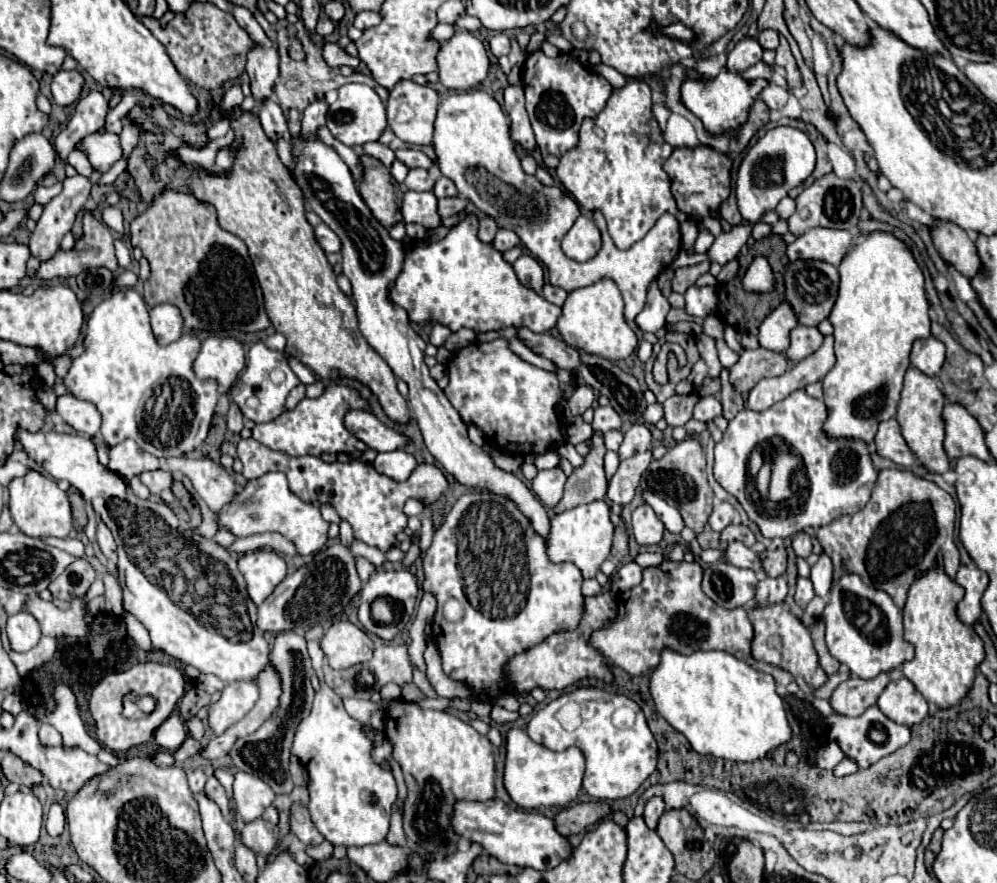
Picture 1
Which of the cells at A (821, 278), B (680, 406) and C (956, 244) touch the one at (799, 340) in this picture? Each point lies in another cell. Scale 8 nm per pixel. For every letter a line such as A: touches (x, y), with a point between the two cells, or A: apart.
A: touches (808, 325)
B: apart
C: apart

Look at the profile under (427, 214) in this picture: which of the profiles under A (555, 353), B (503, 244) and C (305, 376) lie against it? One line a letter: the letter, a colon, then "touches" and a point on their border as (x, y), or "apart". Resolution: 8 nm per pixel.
A: apart
B: apart
C: apart

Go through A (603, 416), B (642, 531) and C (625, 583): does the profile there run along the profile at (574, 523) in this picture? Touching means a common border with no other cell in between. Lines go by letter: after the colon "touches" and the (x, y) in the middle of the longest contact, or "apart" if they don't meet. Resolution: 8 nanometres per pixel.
A: apart
B: apart
C: apart

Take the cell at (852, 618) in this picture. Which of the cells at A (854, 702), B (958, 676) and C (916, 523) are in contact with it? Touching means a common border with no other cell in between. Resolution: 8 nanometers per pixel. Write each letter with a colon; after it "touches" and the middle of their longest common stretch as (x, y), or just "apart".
A: touches (871, 678)
B: touches (907, 641)
C: touches (871, 586)

